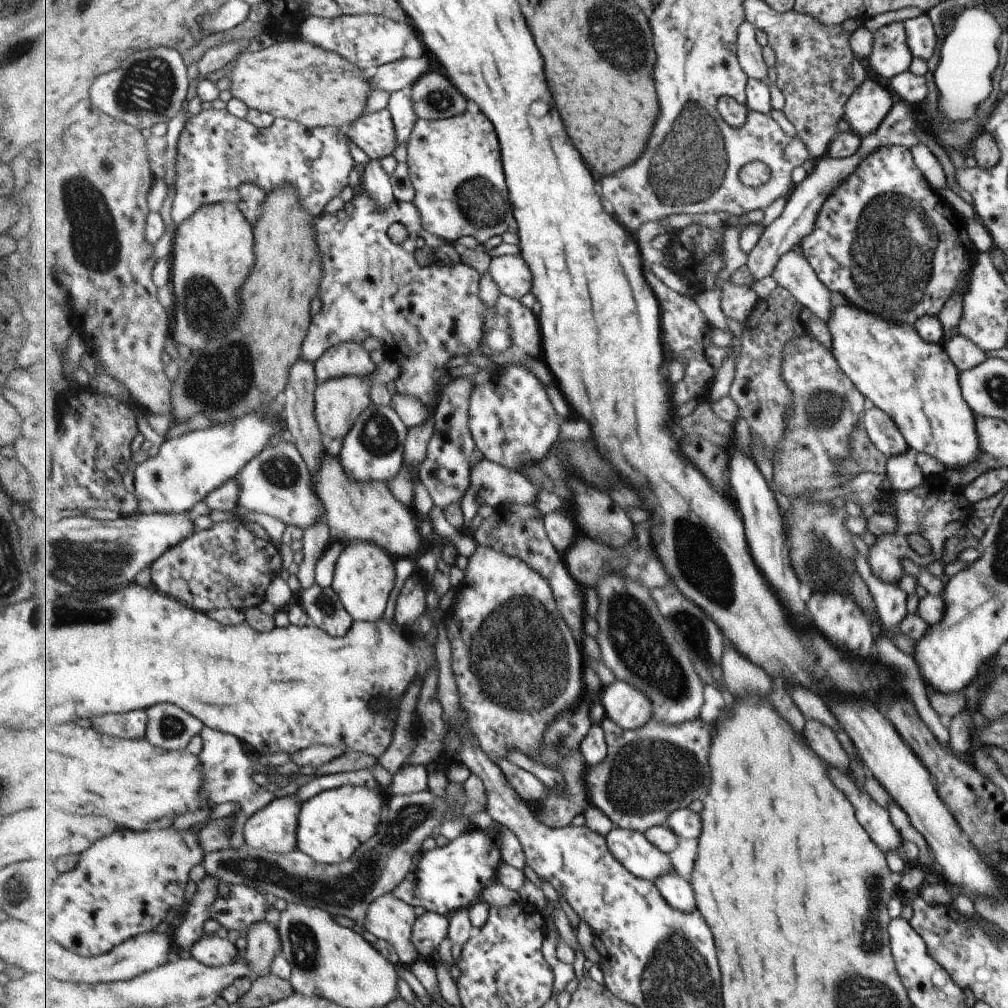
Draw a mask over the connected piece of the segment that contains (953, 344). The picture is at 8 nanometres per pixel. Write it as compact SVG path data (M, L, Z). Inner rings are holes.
M961 334L949 338L941 346L958 372L969 370L986 359L985 351Z

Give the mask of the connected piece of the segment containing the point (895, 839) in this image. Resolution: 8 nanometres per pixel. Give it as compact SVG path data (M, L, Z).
M843 772L835 774L835 784L843 788L843 794L855 808L855 818L869 840L883 853L897 850L903 840L899 832L893 828L887 812L871 800L867 792L859 790Z

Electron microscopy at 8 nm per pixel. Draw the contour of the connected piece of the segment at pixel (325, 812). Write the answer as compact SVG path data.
M345 785L326 790L305 801L299 812L297 846L319 863L329 865L349 860L362 844L367 844L381 824L381 800L387 800L385 790L375 790L367 785Z

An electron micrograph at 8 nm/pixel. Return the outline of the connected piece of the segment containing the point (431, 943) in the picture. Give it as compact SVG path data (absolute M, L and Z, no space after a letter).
M435 911L418 916L414 924L413 944L417 952L426 960L434 960L439 946L448 938L450 917Z

